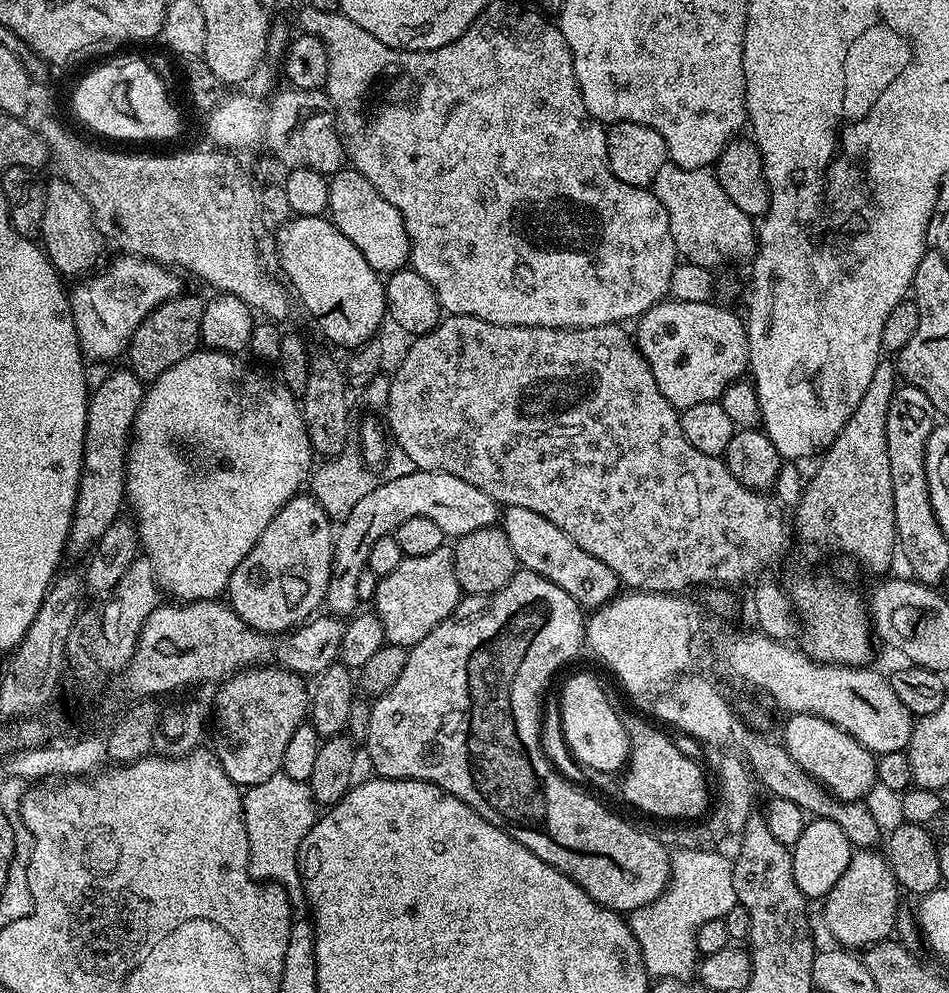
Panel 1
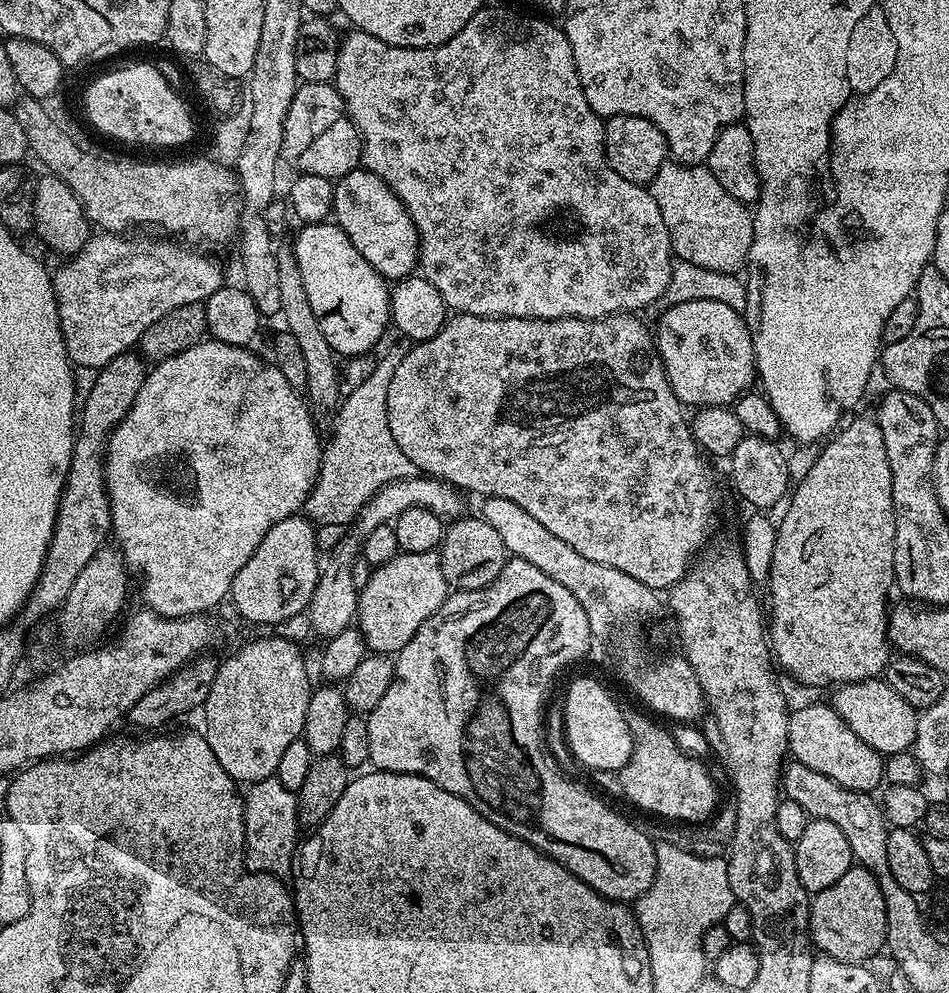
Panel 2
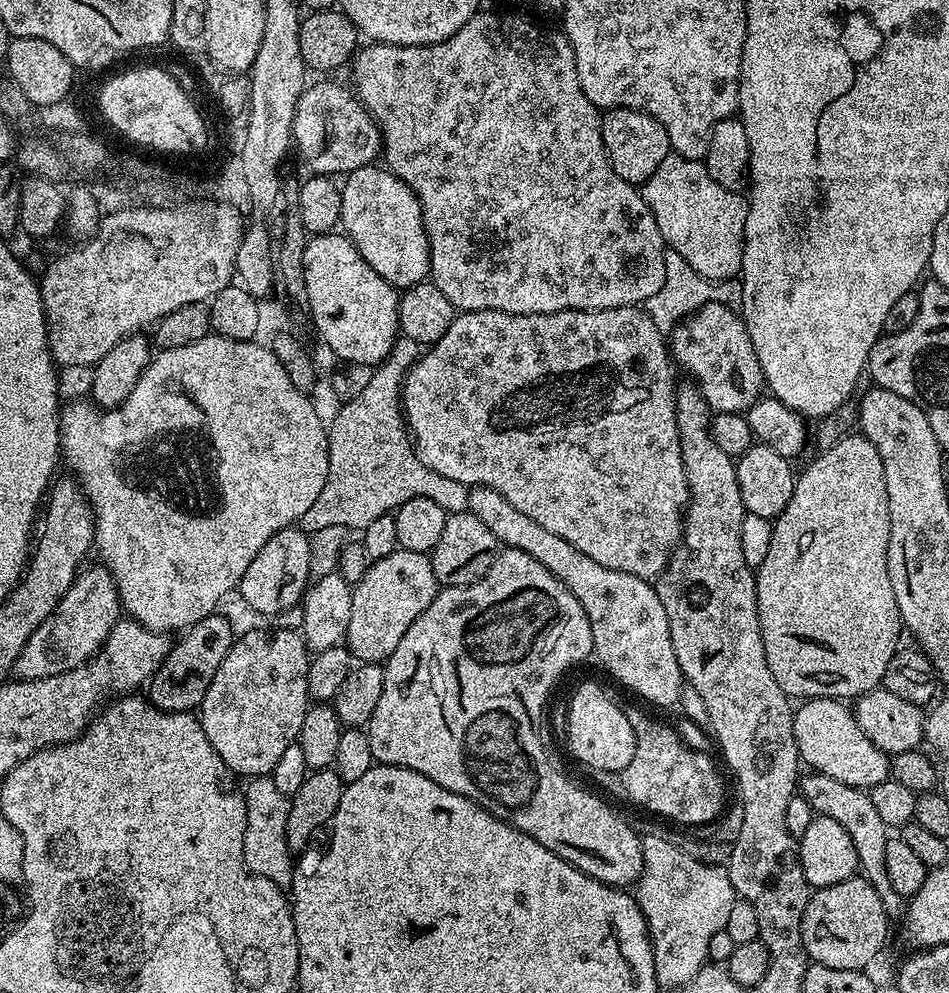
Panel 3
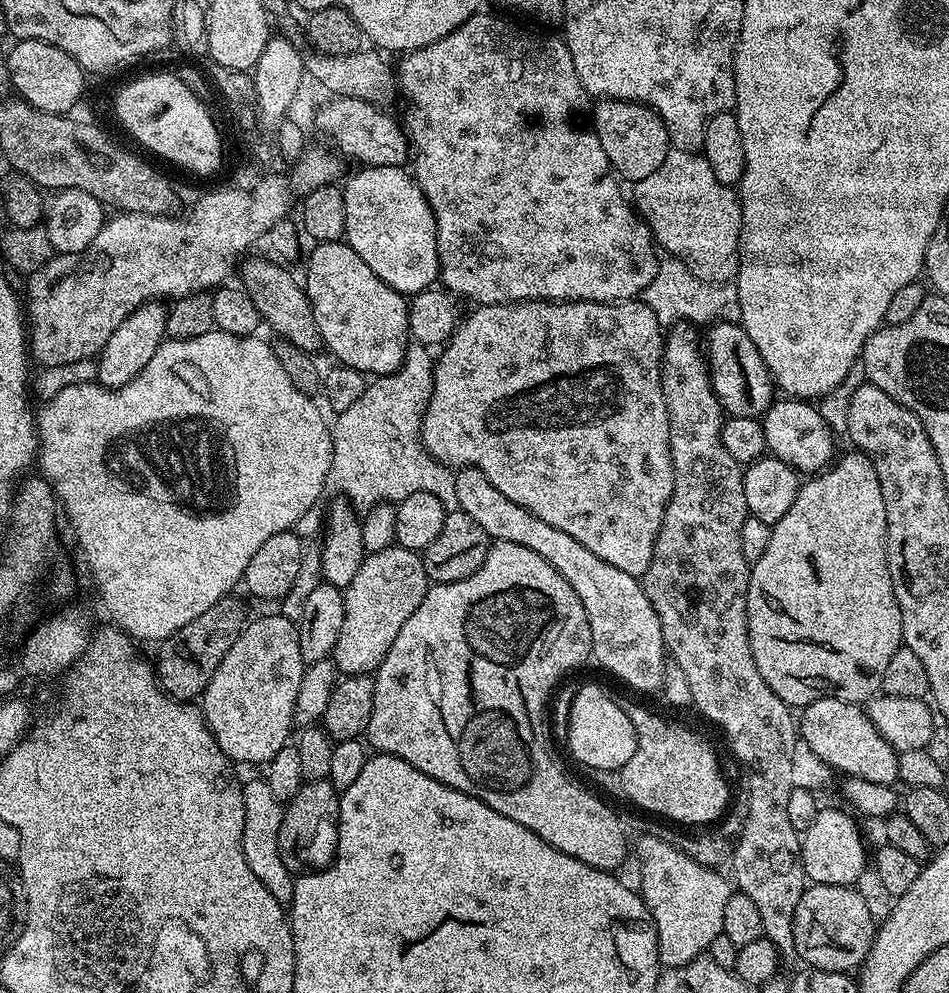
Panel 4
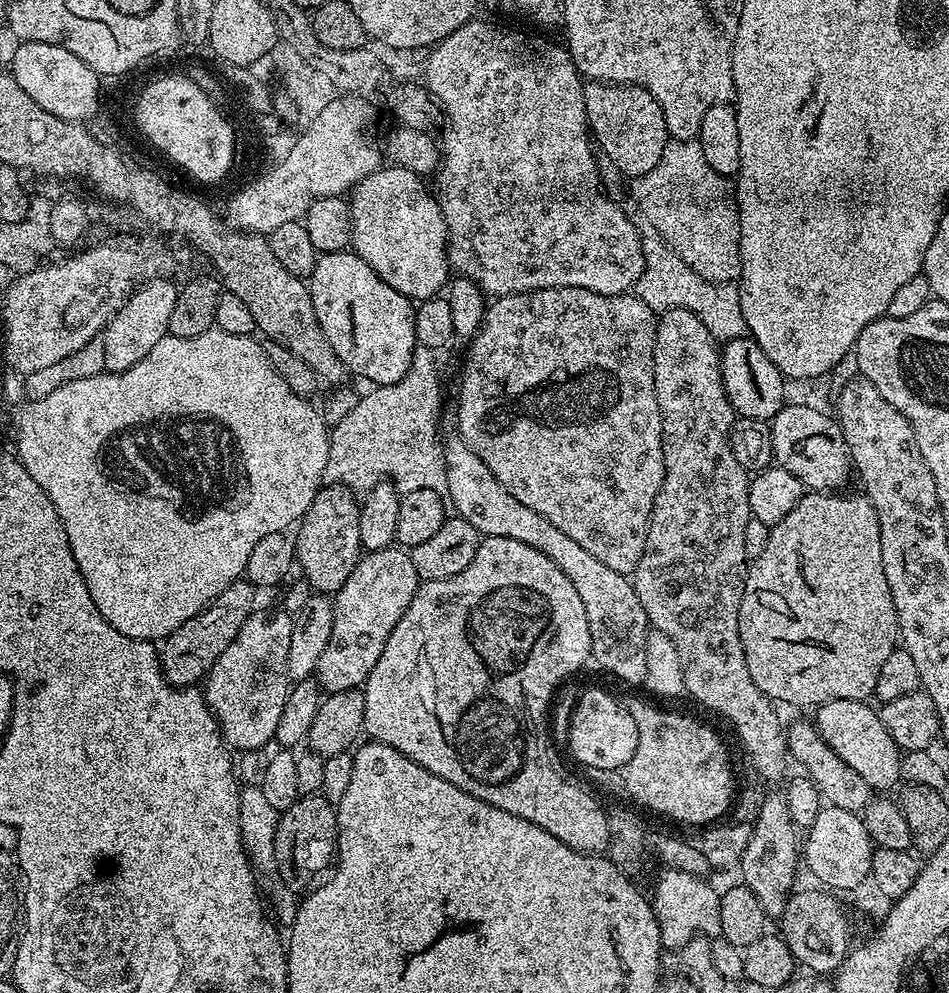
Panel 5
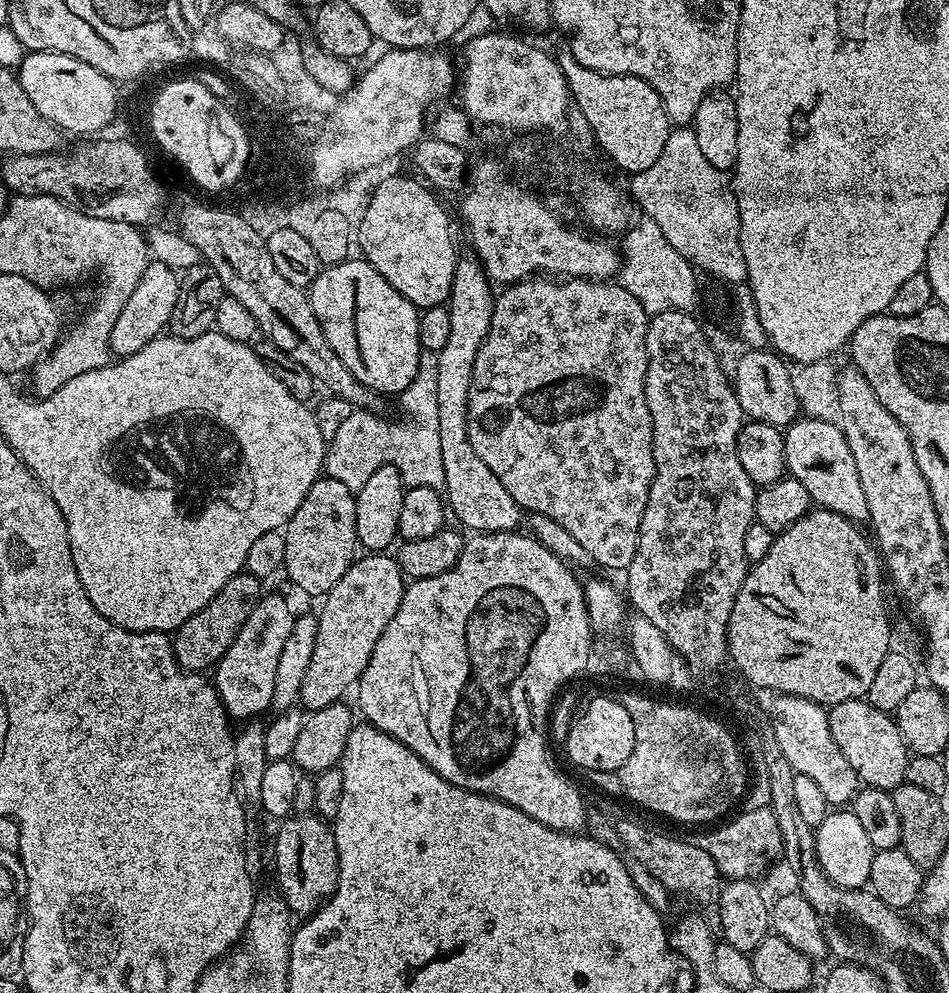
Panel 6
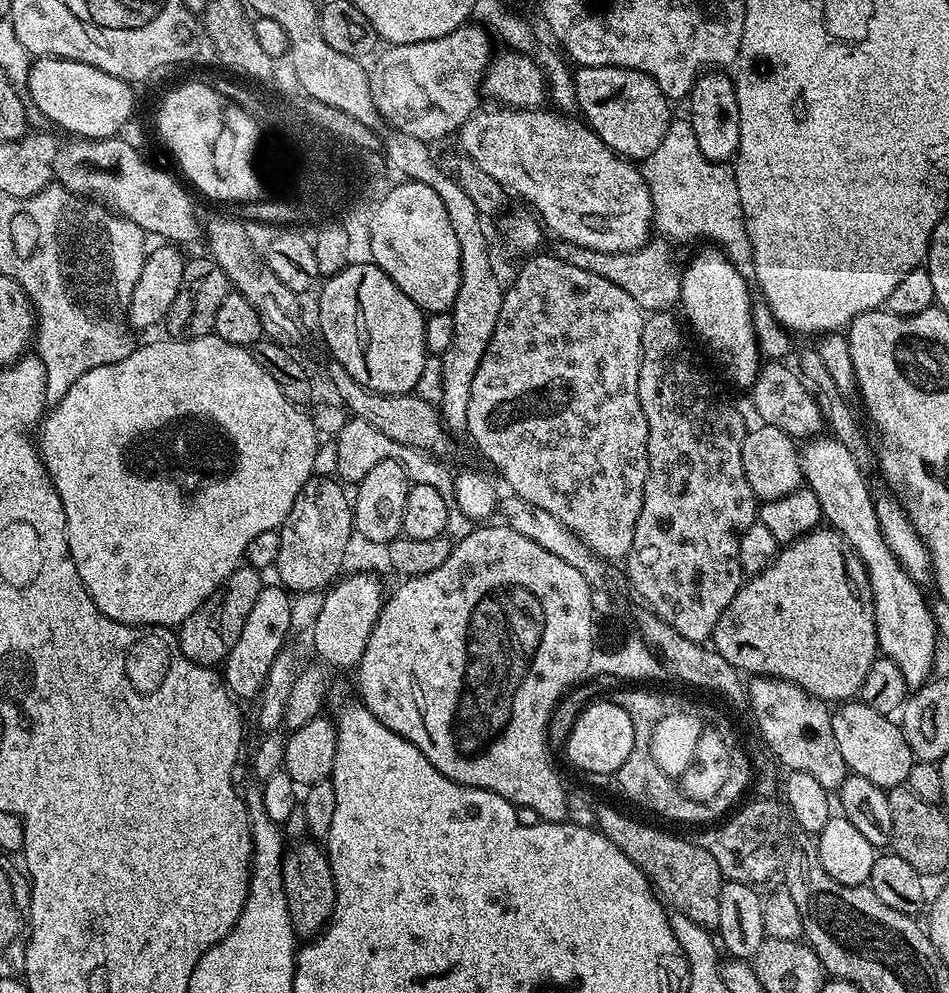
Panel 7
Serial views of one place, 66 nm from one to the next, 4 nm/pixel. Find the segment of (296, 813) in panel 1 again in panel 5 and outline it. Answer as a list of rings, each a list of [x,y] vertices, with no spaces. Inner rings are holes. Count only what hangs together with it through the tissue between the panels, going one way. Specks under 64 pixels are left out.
[[[244,784],[238,798],[238,822],[242,830],[242,846],[248,856],[248,864],[252,867],[252,873],[256,879],[257,889],[265,901],[272,903],[276,911],[275,919],[281,925],[290,926],[296,917],[298,896],[282,882],[282,874],[278,874],[278,862],[274,858],[274,834],[278,826],[278,814],[274,806],[262,795],[260,787]]]

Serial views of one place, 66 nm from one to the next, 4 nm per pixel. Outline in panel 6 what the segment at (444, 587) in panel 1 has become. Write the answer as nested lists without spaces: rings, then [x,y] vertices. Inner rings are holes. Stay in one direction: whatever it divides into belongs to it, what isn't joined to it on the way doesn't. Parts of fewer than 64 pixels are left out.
[[[364,554],[352,561],[352,565],[342,574],[340,581],[323,597],[324,604],[318,611],[318,638],[314,646],[312,664],[306,666],[306,678],[302,678],[302,690],[299,703],[305,704],[308,712],[317,712],[326,706],[345,699],[344,695],[359,681],[366,670],[366,662],[370,662],[370,654],[374,654],[374,646],[378,638],[382,638],[382,630],[390,626],[390,618],[398,614],[398,606],[402,602],[402,594],[406,587],[406,577],[400,570],[400,563],[392,554]]]

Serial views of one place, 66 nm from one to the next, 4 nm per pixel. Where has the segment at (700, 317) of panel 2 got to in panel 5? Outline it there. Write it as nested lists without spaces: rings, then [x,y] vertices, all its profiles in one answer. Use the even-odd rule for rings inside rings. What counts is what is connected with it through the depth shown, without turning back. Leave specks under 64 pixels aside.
[[[751,338],[729,340],[720,352],[720,369],[724,379],[724,389],[733,413],[740,418],[772,421],[783,410],[784,385],[786,377],[766,358],[766,350]]]

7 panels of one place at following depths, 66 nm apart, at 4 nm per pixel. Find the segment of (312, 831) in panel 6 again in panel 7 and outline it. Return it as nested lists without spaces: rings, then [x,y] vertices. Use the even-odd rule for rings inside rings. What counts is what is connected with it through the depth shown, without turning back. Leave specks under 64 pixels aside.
[[[304,838],[301,844],[287,849],[284,854],[284,889],[290,910],[290,922],[297,937],[315,938],[328,926],[336,908],[336,883],[330,870],[328,853],[319,843]]]

